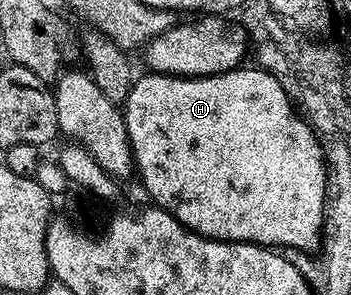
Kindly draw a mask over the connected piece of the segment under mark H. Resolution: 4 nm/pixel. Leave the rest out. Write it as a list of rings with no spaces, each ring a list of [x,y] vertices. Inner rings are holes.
[[[239,66],[221,72],[220,74],[212,74],[211,76],[165,76],[163,72],[150,72],[146,76],[139,75],[134,81],[132,90],[128,94],[124,105],[124,115],[126,118],[126,129],[128,130],[128,138],[130,139],[130,151],[134,157],[136,165],[136,176],[142,179],[142,184],[146,187],[146,192],[151,196],[153,203],[159,208],[163,208],[168,214],[176,217],[180,223],[189,232],[195,232],[201,236],[207,236],[210,240],[231,240],[232,242],[240,242],[241,244],[261,244],[263,248],[272,248],[275,250],[287,250],[295,248],[298,251],[313,253],[319,247],[323,238],[323,224],[326,216],[326,206],[328,203],[328,165],[326,158],[322,154],[322,144],[318,141],[318,135],[306,124],[306,121],[295,111],[295,107],[291,104],[289,97],[286,96],[284,90],[281,89],[280,82],[276,80],[271,72],[267,72],[265,68],[259,66]]]

